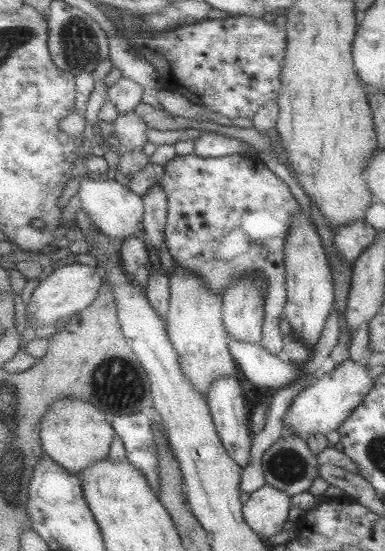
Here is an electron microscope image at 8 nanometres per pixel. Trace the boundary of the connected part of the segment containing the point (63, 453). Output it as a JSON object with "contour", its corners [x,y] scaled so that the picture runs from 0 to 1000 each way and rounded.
{"contour":[[[197,721],[158,724],[130,740],[114,759],[106,788],[119,822],[192,858],[218,858],[283,829],[306,789],[288,753],[255,742],[236,728]]]}

